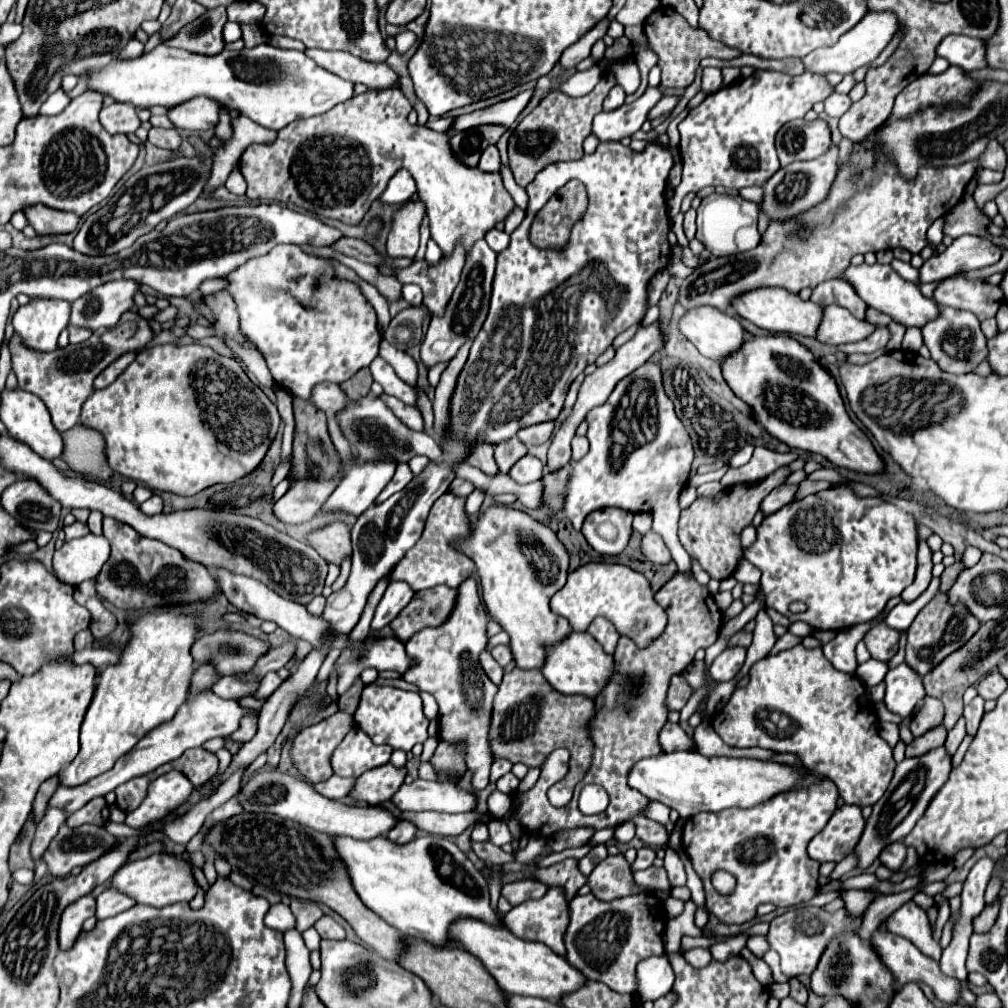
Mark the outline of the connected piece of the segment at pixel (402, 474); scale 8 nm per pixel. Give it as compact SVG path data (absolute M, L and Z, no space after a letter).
M397 465L397 469L395 469L395 475L393 475L393 479L387 483L387 487L381 491L381 495L377 497L377 501L381 503L381 501L385 501L385 499L389 499L393 493L397 493L397 491L401 491L401 489L405 489L405 485L409 483L413 479L413 473L411 473L411 469L409 469L409 465Z

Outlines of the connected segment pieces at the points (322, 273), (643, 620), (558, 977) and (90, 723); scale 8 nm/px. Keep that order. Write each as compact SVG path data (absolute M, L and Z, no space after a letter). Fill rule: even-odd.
M291 245L275 247L271 253L235 269L227 279L227 289L239 307L243 335L259 347L275 383L291 395L309 399L315 383L343 383L359 369L369 367L379 355L381 339L373 307L355 283L335 277L331 265L323 259ZM293 275L315 275L319 279L319 301L315 309L297 307L297 303L287 299L283 285Z
M587 563L577 567L567 575L565 587L553 595L551 611L569 619L573 631L583 633L587 625L597 617L609 619L621 635L631 637L639 645L647 645L655 635L667 625L665 611L655 603L649 581L625 565L609 565L609 563Z
M461 919L451 927L451 937L459 941L465 951L479 957L487 971L491 971L491 975L497 979L499 987L511 995L541 997L559 1003L565 995L579 991L587 983L587 977L577 967L573 967L565 957L557 955L543 943L523 941L507 929L497 929L483 921Z
M143 613L139 617L129 615L127 623L131 639L121 649L119 663L105 667L99 675L93 701L81 725L81 751L59 773L61 785L75 787L109 771L139 739L173 719L187 699L195 671L191 645L201 629L201 613Z

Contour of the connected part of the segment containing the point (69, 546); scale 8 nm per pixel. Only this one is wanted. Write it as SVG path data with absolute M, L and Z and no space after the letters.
M85 535L83 539L65 541L61 549L53 555L53 573L55 579L77 587L87 579L93 579L99 575L103 563L109 557L109 543L101 535Z

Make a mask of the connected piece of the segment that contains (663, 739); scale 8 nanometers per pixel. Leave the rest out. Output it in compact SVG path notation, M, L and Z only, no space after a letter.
M665 723L665 727L659 733L659 743L663 751L675 751L675 749L695 749L693 739L685 735L685 731L677 723Z

